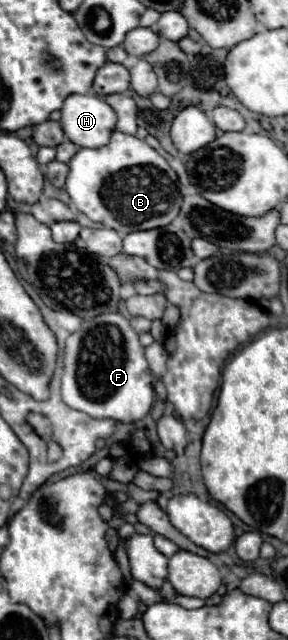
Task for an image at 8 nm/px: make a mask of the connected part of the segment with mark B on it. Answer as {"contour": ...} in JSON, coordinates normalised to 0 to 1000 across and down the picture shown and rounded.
{"contour":[[[392,205],[365,230],[274,233],[240,252],[240,264],[226,295],[274,330],[420,367],[587,352],[622,336],[628,311],[608,267],[559,239],[469,211]]]}

